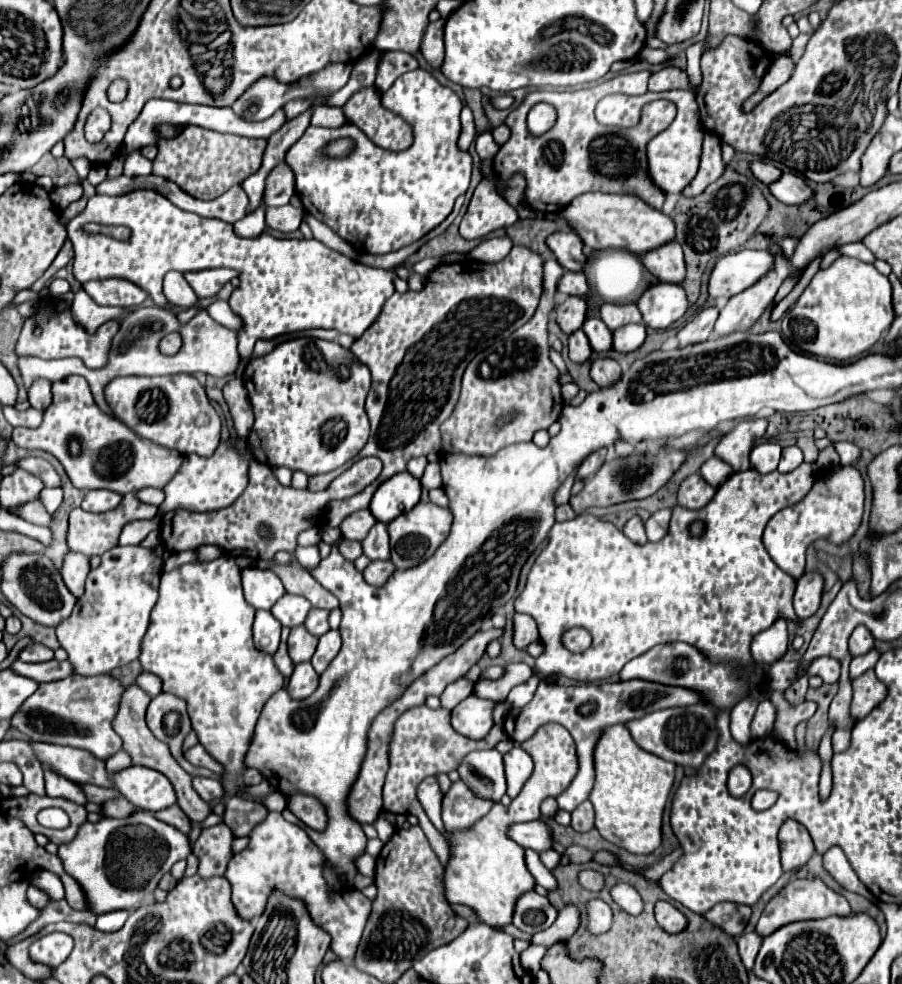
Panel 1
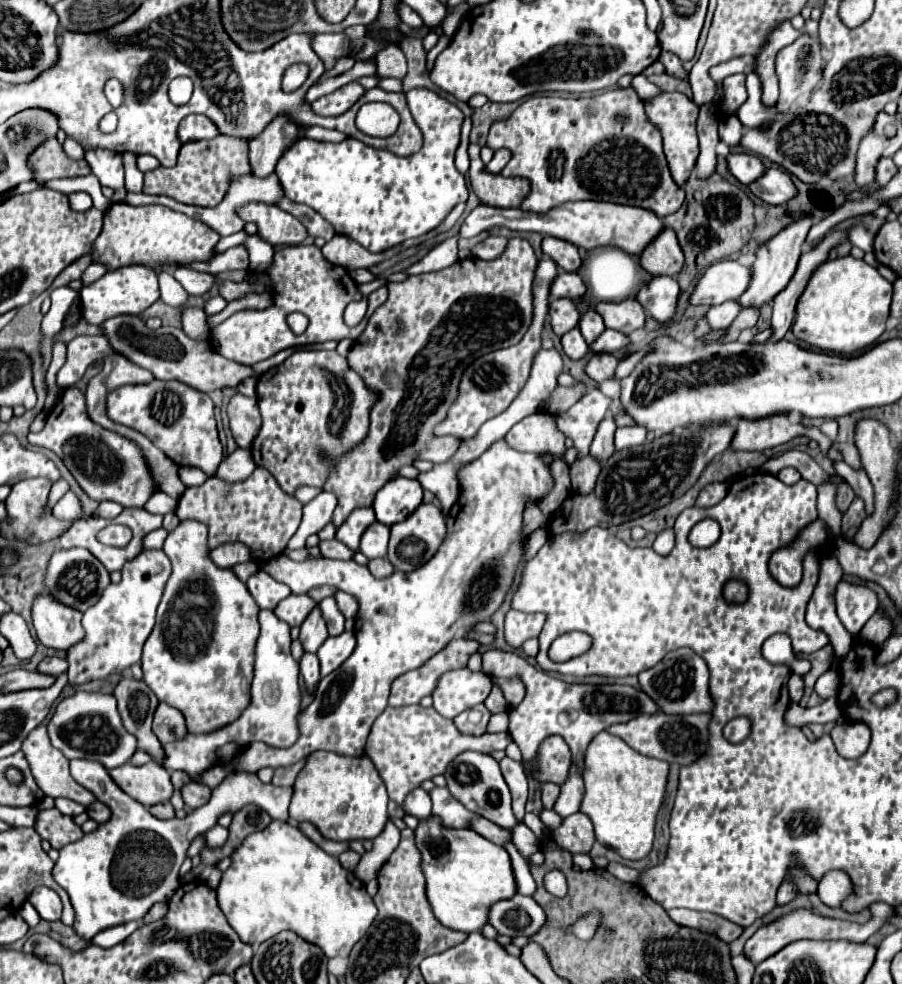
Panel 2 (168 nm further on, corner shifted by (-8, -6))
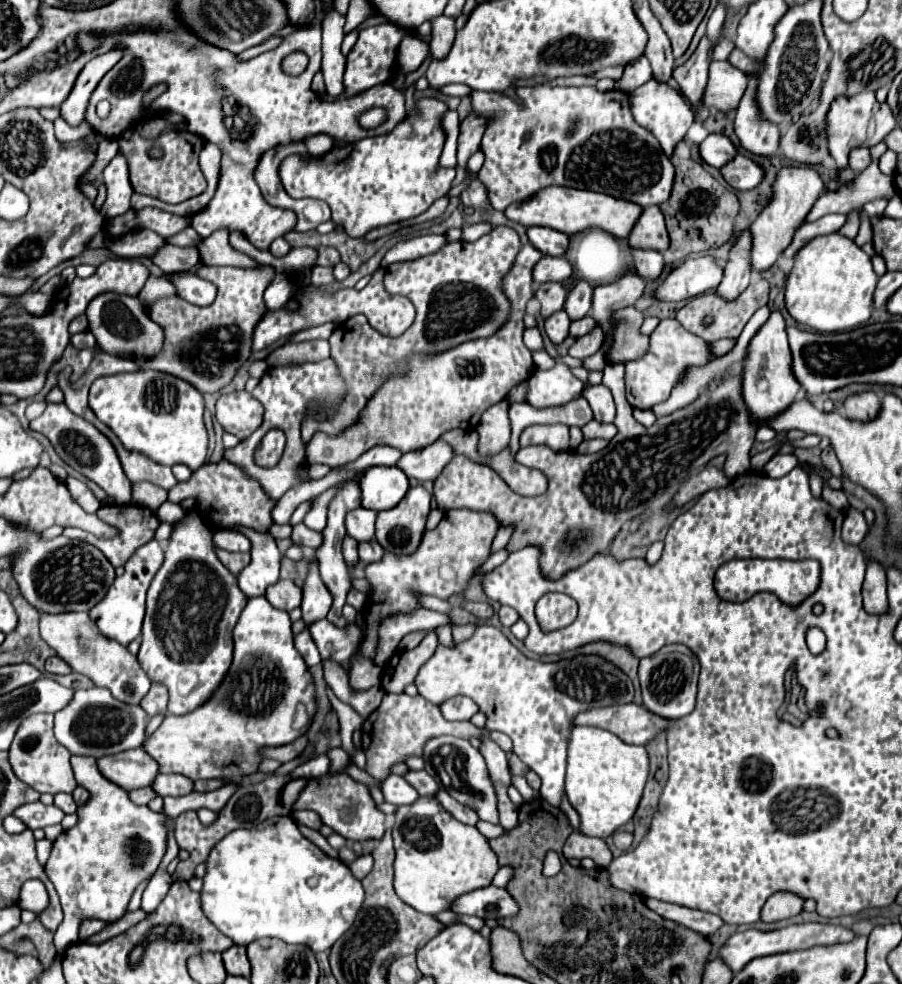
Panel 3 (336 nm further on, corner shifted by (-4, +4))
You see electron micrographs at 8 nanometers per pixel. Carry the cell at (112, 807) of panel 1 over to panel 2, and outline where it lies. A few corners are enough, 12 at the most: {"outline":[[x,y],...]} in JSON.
{"outline":[[102,802],[86,808],[88,816],[100,824],[110,820],[110,808]]}

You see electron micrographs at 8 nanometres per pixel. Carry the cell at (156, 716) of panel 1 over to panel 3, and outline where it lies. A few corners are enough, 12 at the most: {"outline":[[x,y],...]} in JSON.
{"outline":[[152,684],[140,706],[148,716],[166,714],[168,694],[164,686]]}

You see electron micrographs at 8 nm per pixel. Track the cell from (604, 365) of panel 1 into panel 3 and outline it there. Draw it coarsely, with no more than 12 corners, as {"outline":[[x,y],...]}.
{"outline":[[596,324],[590,334],[576,338],[568,348],[572,358],[596,354],[602,346],[602,328]]}

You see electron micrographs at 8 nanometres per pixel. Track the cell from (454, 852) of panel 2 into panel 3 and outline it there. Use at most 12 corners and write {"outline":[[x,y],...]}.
{"outline":[[436,798],[394,814],[394,890],[438,914],[498,858]]}

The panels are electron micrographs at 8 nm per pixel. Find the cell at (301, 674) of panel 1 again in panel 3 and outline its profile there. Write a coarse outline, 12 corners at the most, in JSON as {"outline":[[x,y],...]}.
{"outline":[[308,630],[294,636],[296,650],[308,666],[322,662]]}

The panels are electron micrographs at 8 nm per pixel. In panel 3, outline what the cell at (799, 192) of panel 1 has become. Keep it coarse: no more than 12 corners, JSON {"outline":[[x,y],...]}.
{"outline":[[734,156],[720,174],[734,190],[758,186],[764,172],[748,156]]}

